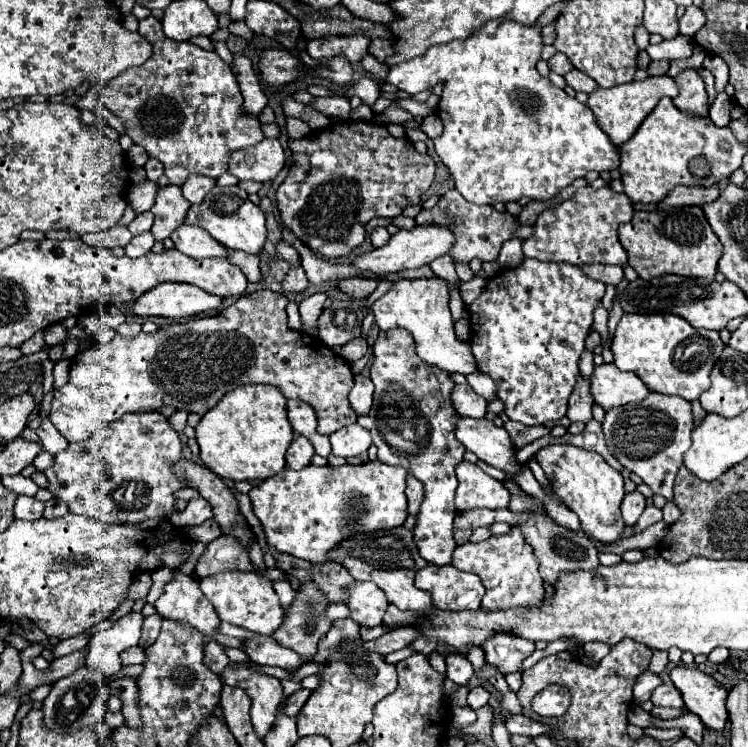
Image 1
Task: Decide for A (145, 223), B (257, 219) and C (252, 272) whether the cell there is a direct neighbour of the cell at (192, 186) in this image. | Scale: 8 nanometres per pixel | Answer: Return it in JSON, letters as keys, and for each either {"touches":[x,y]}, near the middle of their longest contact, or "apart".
{"A":"apart","B":{"touches":[203,199]},"C":"apart"}

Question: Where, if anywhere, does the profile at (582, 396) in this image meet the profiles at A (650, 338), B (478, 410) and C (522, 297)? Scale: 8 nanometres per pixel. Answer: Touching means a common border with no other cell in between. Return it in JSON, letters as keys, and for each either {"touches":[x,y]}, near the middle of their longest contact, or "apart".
{"A":"apart","B":"apart","C":{"touches":[571,393]}}

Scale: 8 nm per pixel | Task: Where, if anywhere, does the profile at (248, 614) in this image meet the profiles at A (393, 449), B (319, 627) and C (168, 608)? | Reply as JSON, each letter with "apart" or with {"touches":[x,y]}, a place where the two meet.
{"A":"apart","B":{"touches":[280,624]},"C":{"touches":[209,600]}}

